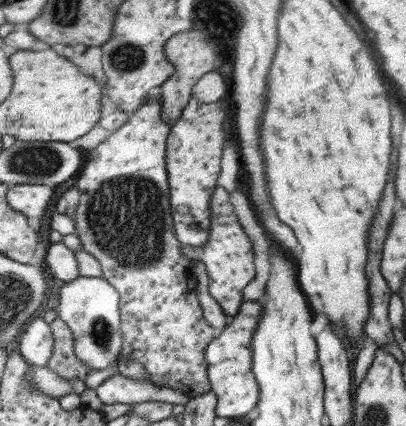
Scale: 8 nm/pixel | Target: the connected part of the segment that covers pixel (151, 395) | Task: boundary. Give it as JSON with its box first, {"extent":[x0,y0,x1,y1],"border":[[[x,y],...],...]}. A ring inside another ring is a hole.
{"extent":[97,373,191,406],"border":[[[119,373],[106,379],[97,387],[97,393],[105,405],[127,404],[135,405],[157,399],[166,404],[186,406],[191,399],[182,391],[159,387],[152,382],[140,382]]]}

